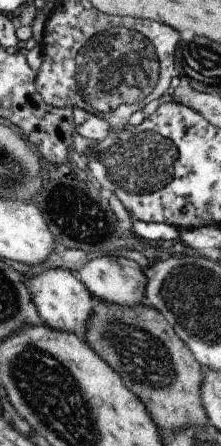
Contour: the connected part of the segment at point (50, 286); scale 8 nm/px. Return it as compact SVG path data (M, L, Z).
M61 268L52 269L41 275L27 278L25 282L29 283L29 281L32 282L28 288L30 295L44 325L83 337L96 300L76 273Z

